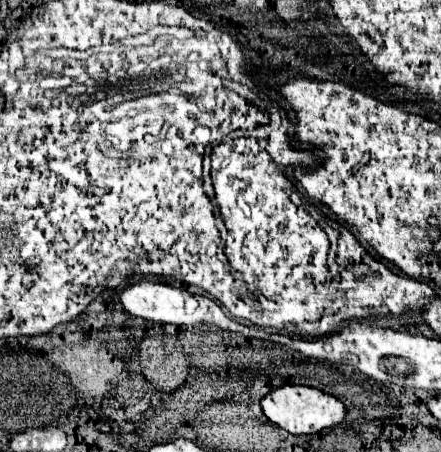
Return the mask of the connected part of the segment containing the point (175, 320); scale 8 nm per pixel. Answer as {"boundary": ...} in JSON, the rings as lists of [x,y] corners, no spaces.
{"boundary":[[[138,281],[138,283],[130,285],[120,295],[120,301],[130,315],[142,317],[142,319],[154,321],[154,323],[170,323],[170,325],[178,325],[178,327],[192,327],[192,325],[200,325],[204,321],[224,319],[222,309],[212,299],[208,299],[204,295],[198,295],[198,299],[194,299],[186,289],[176,289],[176,287],[170,287],[166,283],[156,283],[156,281]]]}

